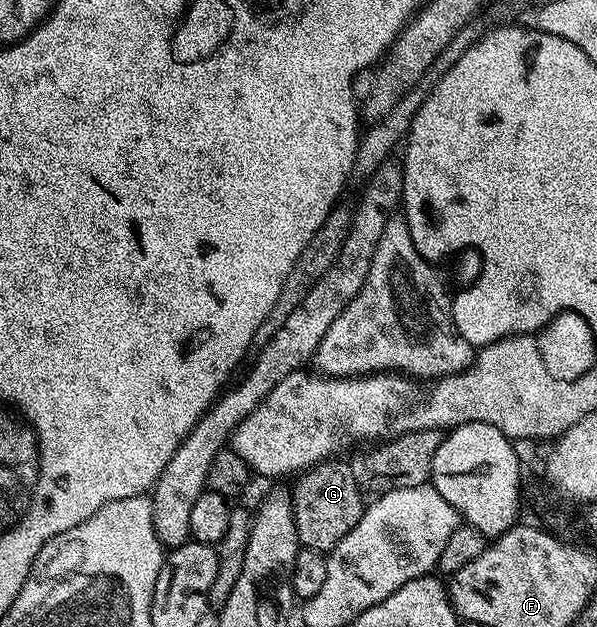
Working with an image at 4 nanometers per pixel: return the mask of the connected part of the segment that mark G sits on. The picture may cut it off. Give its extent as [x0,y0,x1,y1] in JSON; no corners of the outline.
[289,460,364,553]

